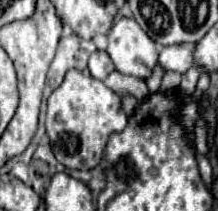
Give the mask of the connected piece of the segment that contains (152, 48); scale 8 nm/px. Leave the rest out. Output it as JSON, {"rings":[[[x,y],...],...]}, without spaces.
{"rings":[[[119,18],[109,30],[107,54],[121,74],[147,80],[157,64],[159,52],[155,42],[133,18]]]}

